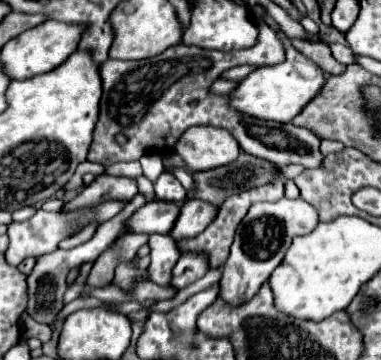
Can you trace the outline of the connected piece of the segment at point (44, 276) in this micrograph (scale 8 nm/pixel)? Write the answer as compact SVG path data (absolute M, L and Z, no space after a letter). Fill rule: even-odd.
M137 193L126 205L126 210L122 210L122 214L114 216L110 222L102 222L102 226L96 228L94 236L92 236L88 242L84 242L84 244L80 244L80 246L76 246L76 248L72 248L72 250L56 250L54 254L44 254L42 258L38 258L38 262L36 262L36 266L34 266L34 272L28 276L30 300L28 300L28 310L26 310L26 312L28 312L34 320L38 320L38 322L44 322L44 324L54 322L58 310L62 308L62 296L64 296L64 292L66 292L66 288L68 288L68 286L66 286L66 274L68 274L68 270L74 268L74 266L80 266L80 264L84 264L84 262L94 262L94 260L112 244L112 240L122 234L122 228L120 228L122 218L126 218L126 214L132 214L132 212L138 210L138 208L142 207L145 203L144 196L141 193Z

